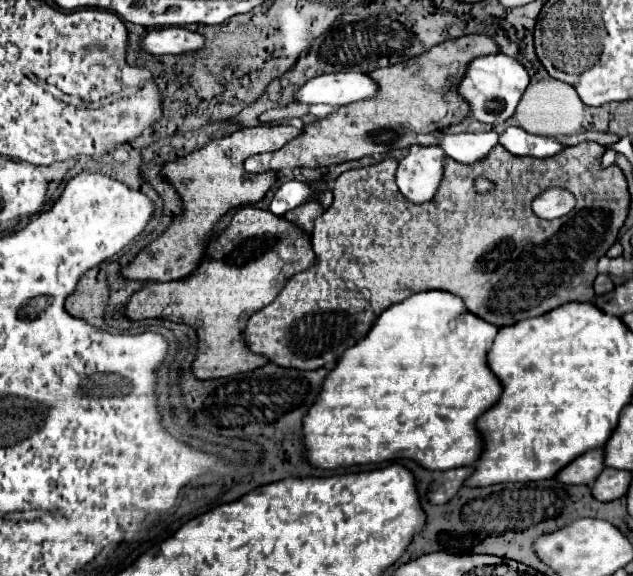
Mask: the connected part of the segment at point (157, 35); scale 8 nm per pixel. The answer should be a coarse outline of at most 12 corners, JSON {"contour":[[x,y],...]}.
{"contour":[[183,26],[151,30],[149,54],[187,54],[203,48],[205,36]]}

